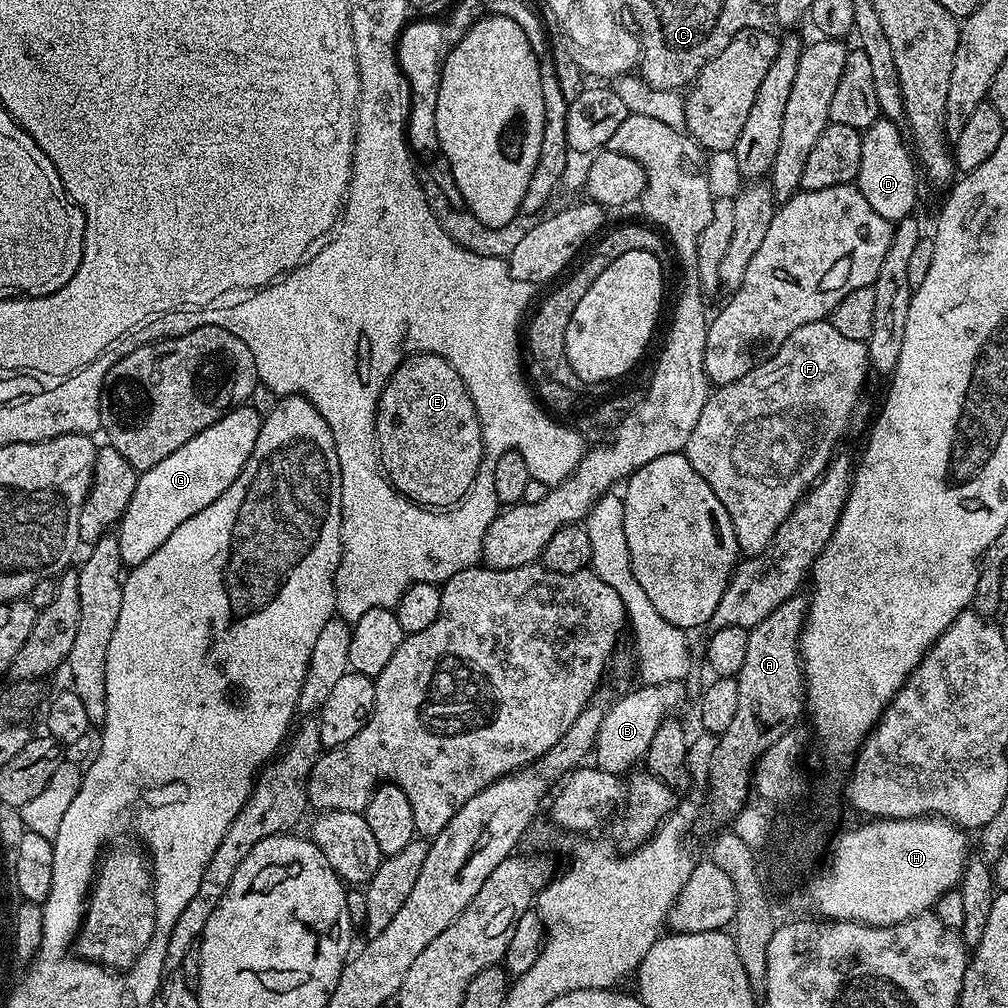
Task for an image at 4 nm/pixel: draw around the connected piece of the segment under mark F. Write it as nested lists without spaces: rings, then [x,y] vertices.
[[[827,319],[815,320],[806,326],[798,326],[798,330],[794,330],[794,334],[790,334],[790,338],[786,338],[786,342],[782,342],[771,355],[769,360],[764,360],[761,364],[759,361],[746,375],[738,378],[738,382],[721,384],[711,393],[698,417],[698,422],[694,425],[694,430],[690,433],[689,441],[686,442],[683,449],[690,466],[694,466],[694,470],[698,470],[698,474],[702,474],[706,486],[710,486],[710,490],[714,490],[714,494],[718,494],[718,502],[722,502],[722,506],[726,506],[726,514],[730,514],[730,522],[734,526],[737,549],[744,556],[762,554],[766,550],[766,546],[770,546],[778,526],[782,526],[782,522],[786,522],[786,518],[794,510],[796,503],[828,469],[828,463],[832,461],[834,453],[837,451],[835,448],[839,446],[840,439],[847,434],[848,427],[851,426],[852,419],[855,418],[856,411],[860,408],[860,399],[864,396],[864,383],[868,380],[868,372],[870,373],[867,343],[854,338],[845,338],[843,334],[838,334],[838,330],[834,330],[834,326],[829,324]]]

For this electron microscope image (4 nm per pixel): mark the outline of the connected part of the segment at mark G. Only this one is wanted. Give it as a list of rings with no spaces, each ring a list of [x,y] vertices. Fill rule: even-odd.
[[[251,406],[231,408],[214,426],[206,426],[202,434],[194,434],[186,446],[178,446],[170,458],[162,458],[158,466],[139,473],[134,490],[134,498],[130,498],[130,506],[126,506],[124,517],[118,525],[118,539],[122,562],[129,569],[137,568],[186,518],[194,518],[198,510],[206,510],[210,502],[222,498],[226,490],[242,474],[242,466],[250,458],[254,450],[254,442],[258,442],[262,416]]]

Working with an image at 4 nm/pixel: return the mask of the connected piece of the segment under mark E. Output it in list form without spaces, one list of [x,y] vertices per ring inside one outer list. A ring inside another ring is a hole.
[[[420,352],[408,356],[397,366],[376,404],[376,443],[381,471],[388,483],[408,500],[421,507],[442,510],[464,499],[483,460],[484,439],[469,388],[450,363],[433,352]]]

